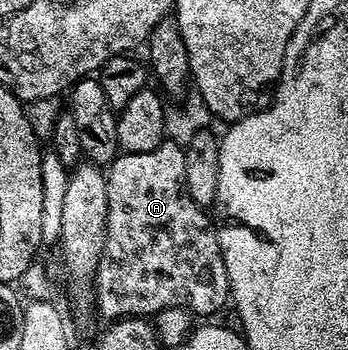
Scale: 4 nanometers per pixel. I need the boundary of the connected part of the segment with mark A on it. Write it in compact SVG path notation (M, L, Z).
M170 138L164 139L163 143L157 145L148 152L123 152L115 157L106 169L107 178L107 201L109 202L109 214L107 215L107 237L105 238L105 250L101 254L101 262L97 266L93 277L93 304L103 316L108 316L108 321L114 322L120 318L151 318L159 311L169 307L186 308L192 314L198 312L215 312L223 303L228 303L231 294L231 283L225 270L223 251L219 245L219 233L216 225L211 225L207 214L200 212L197 202L187 189L185 182L185 154L184 147L175 144Z

